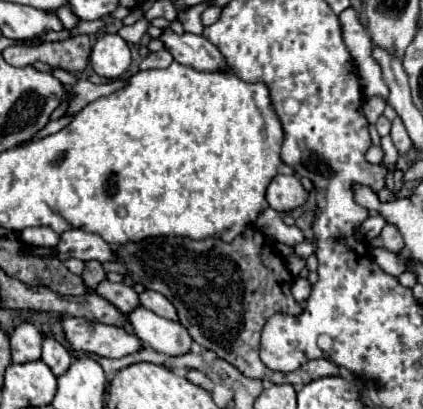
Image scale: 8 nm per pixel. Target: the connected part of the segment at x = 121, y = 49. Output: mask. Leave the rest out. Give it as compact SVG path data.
M103 33L97 37L89 59L97 75L107 79L117 79L131 65L131 51L119 35Z

